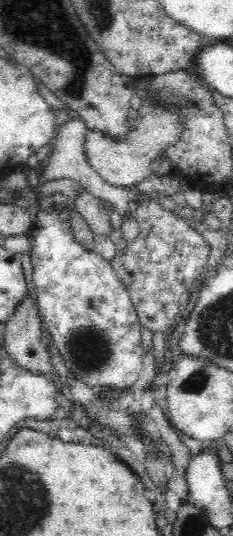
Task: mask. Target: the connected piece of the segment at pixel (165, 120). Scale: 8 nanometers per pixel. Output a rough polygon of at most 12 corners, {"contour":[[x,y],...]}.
{"contour":[[144,104],[124,137],[87,129],[88,163],[106,183],[150,179],[186,116]]}

